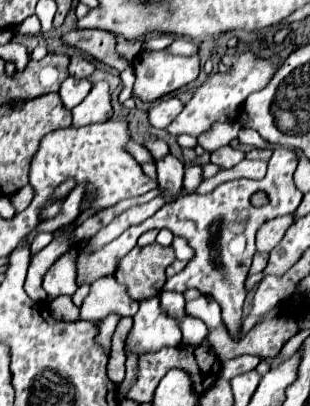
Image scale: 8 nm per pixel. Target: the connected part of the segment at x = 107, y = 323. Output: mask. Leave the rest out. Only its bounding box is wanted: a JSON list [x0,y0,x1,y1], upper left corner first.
[98,315,120,353]

